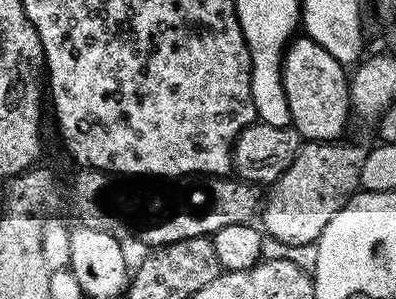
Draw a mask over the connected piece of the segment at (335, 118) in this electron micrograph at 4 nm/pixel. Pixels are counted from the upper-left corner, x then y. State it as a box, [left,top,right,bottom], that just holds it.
[284,36,353,142]

